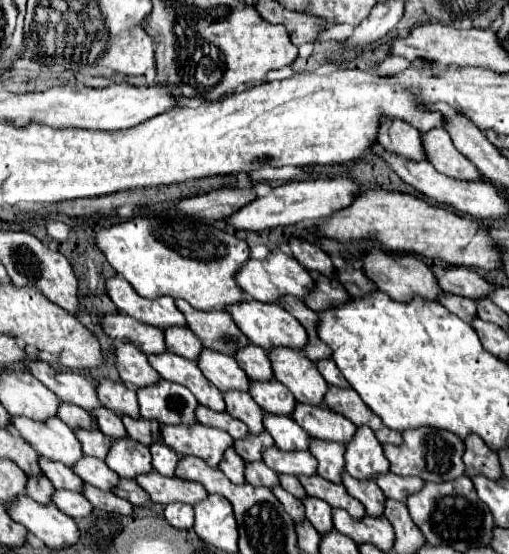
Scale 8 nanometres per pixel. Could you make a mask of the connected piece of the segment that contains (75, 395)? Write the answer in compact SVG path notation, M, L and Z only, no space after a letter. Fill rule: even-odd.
M34 361L34 363L26 363L30 373L42 381L50 391L54 391L64 403L70 405L78 405L86 411L94 411L98 407L102 407L98 395L96 395L96 387L78 373L72 371L54 371L48 363L44 361Z

